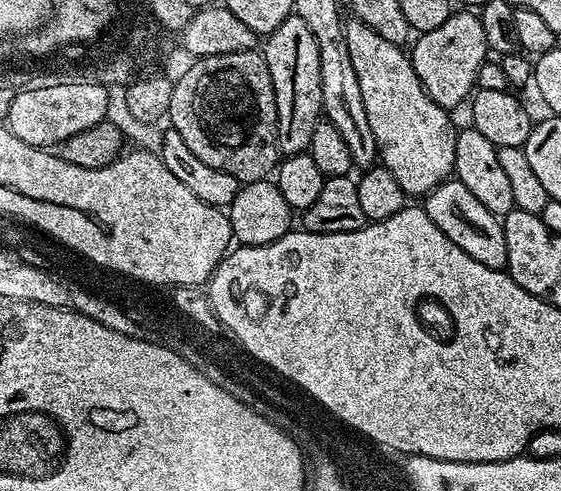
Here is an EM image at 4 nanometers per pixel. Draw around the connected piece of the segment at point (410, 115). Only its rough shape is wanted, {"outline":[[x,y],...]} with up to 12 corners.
{"outline":[[350,18],[377,159],[407,197],[451,179],[458,132],[409,55]]}

